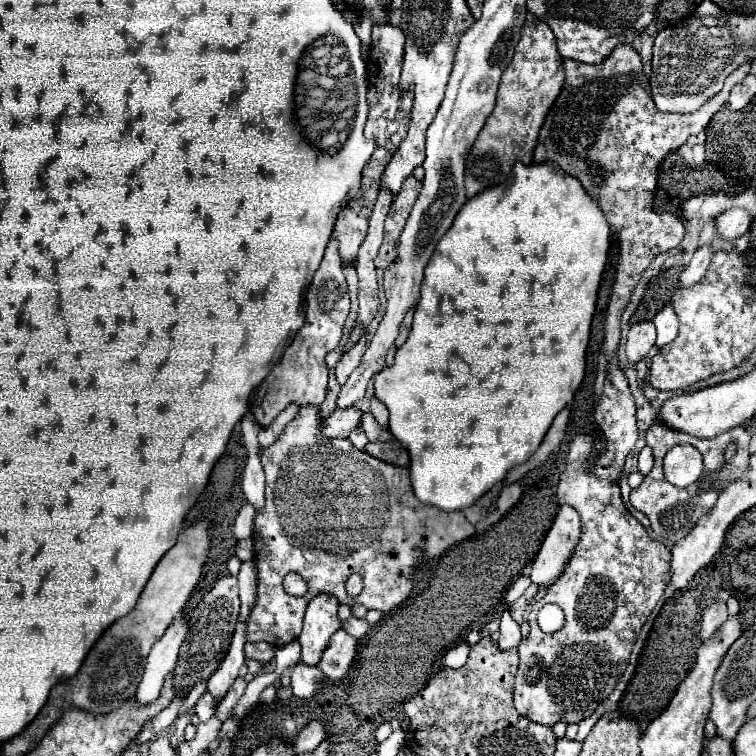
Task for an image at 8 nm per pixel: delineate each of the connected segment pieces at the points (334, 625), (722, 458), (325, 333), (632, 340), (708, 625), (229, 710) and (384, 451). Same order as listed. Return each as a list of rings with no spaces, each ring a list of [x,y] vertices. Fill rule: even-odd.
[[[320,593],[314,601],[308,603],[304,615],[304,629],[298,637],[302,645],[302,661],[316,665],[320,661],[322,649],[326,649],[326,641],[334,631],[340,629],[338,621],[338,599],[328,593]]]
[[[656,419],[650,425],[650,429],[646,431],[646,443],[654,451],[654,467],[644,477],[640,487],[632,489],[630,503],[632,503],[634,509],[642,511],[650,519],[650,527],[652,527],[652,531],[658,537],[662,537],[666,541],[672,541],[672,543],[676,543],[682,537],[686,537],[692,531],[692,527],[698,523],[698,519],[702,515],[706,515],[714,507],[718,495],[726,489],[726,485],[736,481],[738,477],[742,477],[746,467],[748,467],[750,435],[748,435],[748,431],[744,427],[732,427],[732,429],[724,431],[724,433],[712,437],[712,439],[698,439],[698,437],[688,435],[688,433],[676,431],[676,429],[672,429],[666,423]],[[680,443],[688,443],[688,445],[696,447],[702,453],[702,457],[704,457],[704,471],[698,477],[698,481],[688,485],[688,487],[682,487],[682,489],[672,485],[672,483],[668,483],[666,477],[664,477],[664,471],[662,471],[664,455],[674,445],[680,445]]]
[[[332,237],[324,259],[314,273],[314,279],[308,287],[306,295],[306,323],[296,333],[294,341],[288,345],[282,361],[272,367],[268,377],[260,383],[254,401],[252,401],[252,413],[256,421],[262,427],[268,427],[276,415],[286,409],[290,403],[298,405],[320,405],[326,397],[326,385],[328,385],[328,371],[324,357],[340,343],[342,329],[346,323],[346,317],[350,313],[350,297],[348,297],[348,285],[342,273],[342,259],[338,253],[338,241]]]
[[[650,321],[632,325],[628,333],[628,343],[626,343],[626,357],[632,363],[638,363],[650,353],[650,349],[654,347],[654,341],[656,341],[656,329]]]
[[[712,603],[708,609],[704,609],[702,613],[702,621],[700,621],[700,641],[710,639],[710,635],[728,619],[726,615],[726,605],[724,603]]]
[[[238,679],[238,685],[230,687],[228,695],[226,695],[226,697],[218,703],[218,707],[216,707],[216,717],[218,717],[220,721],[226,721],[228,717],[232,717],[236,703],[238,703],[240,697],[244,695],[244,689],[246,689],[246,681],[244,681],[244,679]]]
[[[386,441],[386,443],[368,443],[366,445],[366,453],[370,453],[376,459],[382,459],[386,463],[392,465],[400,465],[406,467],[408,465],[408,453],[406,449],[396,443],[396,441]]]

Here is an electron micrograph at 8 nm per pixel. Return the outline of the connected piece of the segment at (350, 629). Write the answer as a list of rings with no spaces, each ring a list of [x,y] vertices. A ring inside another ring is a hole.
[[[350,617],[346,623],[344,623],[344,629],[348,635],[356,637],[356,639],[362,639],[368,631],[368,623],[366,619],[356,619],[356,617]]]

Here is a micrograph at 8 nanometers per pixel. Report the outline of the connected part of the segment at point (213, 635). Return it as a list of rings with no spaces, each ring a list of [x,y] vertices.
[[[224,577],[220,579],[204,597],[202,601],[196,605],[196,609],[192,611],[192,617],[188,621],[188,633],[186,639],[180,647],[180,655],[178,655],[178,663],[172,671],[172,683],[176,685],[176,693],[174,693],[174,701],[162,709],[154,719],[150,719],[144,729],[140,731],[140,735],[136,737],[138,743],[146,743],[150,741],[156,733],[164,731],[166,727],[170,727],[176,719],[178,719],[178,711],[184,703],[184,697],[190,689],[194,689],[196,683],[200,681],[208,681],[214,675],[214,669],[218,669],[218,665],[222,663],[222,659],[228,653],[228,647],[232,643],[232,635],[238,623],[238,613],[240,613],[240,599],[238,599],[238,577]]]

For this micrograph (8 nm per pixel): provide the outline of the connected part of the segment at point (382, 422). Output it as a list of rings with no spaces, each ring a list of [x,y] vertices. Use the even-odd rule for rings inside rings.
[[[372,399],[370,413],[374,413],[374,417],[376,417],[376,421],[378,421],[380,427],[388,427],[388,409],[382,403],[378,403],[376,399]]]

